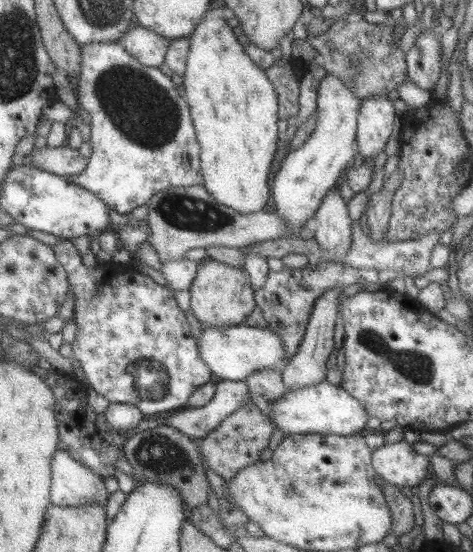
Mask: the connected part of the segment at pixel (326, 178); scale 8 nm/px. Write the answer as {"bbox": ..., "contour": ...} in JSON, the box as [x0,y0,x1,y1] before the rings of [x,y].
{"bbox":[270,74,361,237],"contour":[[[326,74],[318,83],[315,102],[315,126],[312,133],[300,147],[289,150],[282,160],[280,169],[272,179],[270,193],[272,193],[271,196],[274,200],[274,211],[287,221],[291,229],[291,235],[285,236],[298,237],[300,227],[304,227],[310,222],[310,218],[318,209],[324,194],[332,189],[332,185],[336,185],[336,179],[340,177],[341,172],[347,167],[347,163],[352,160],[353,155],[357,152],[355,131],[361,99],[357,98],[340,78]]]}

